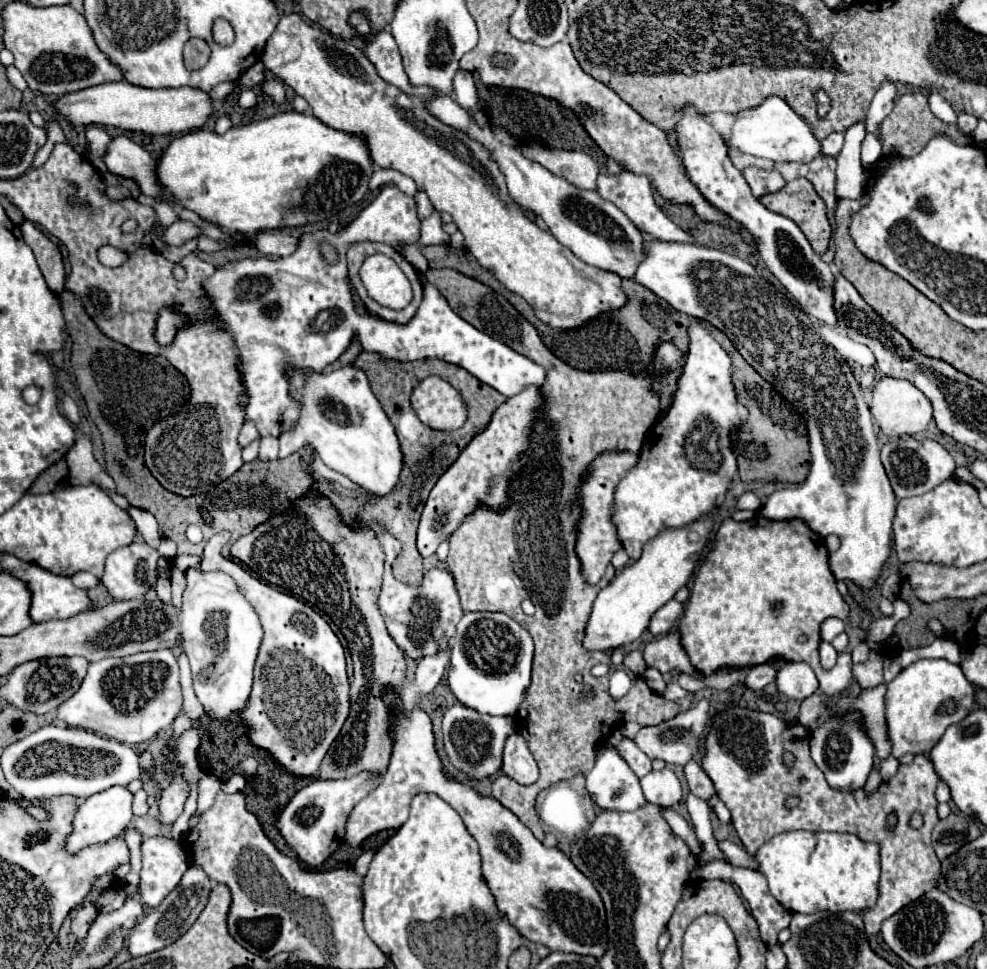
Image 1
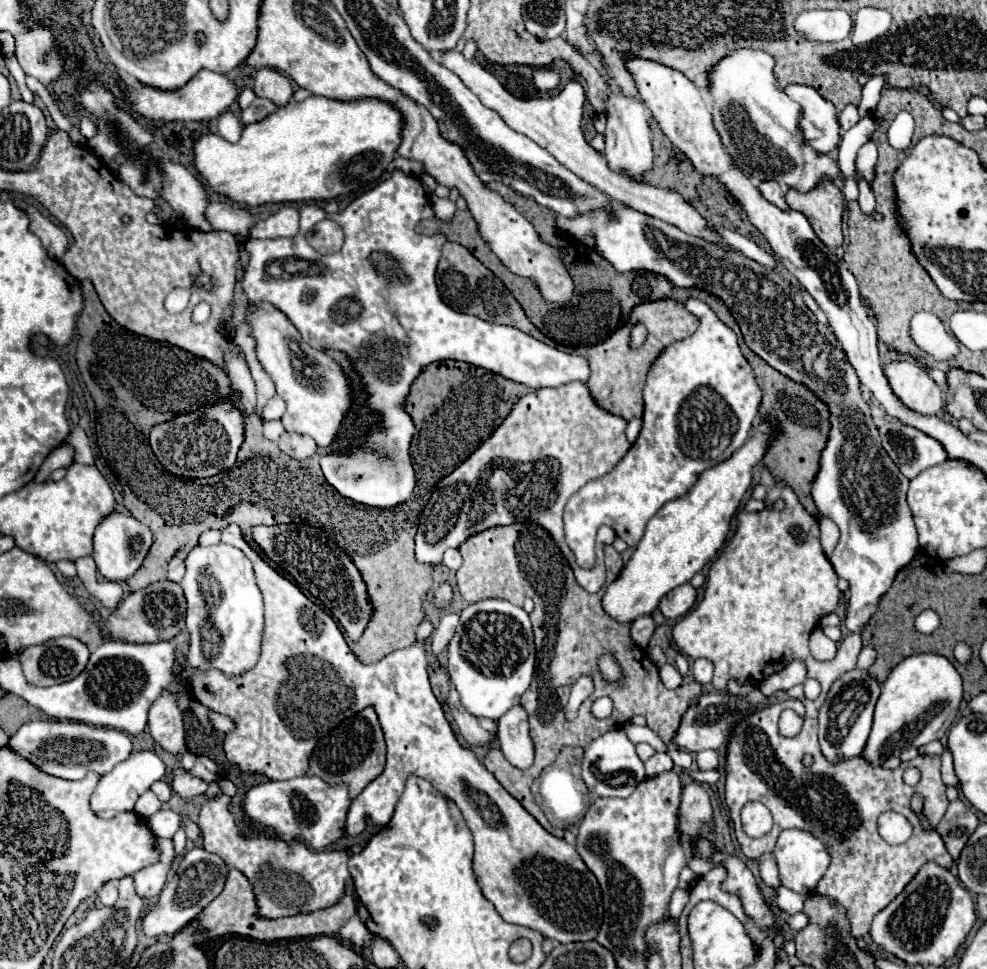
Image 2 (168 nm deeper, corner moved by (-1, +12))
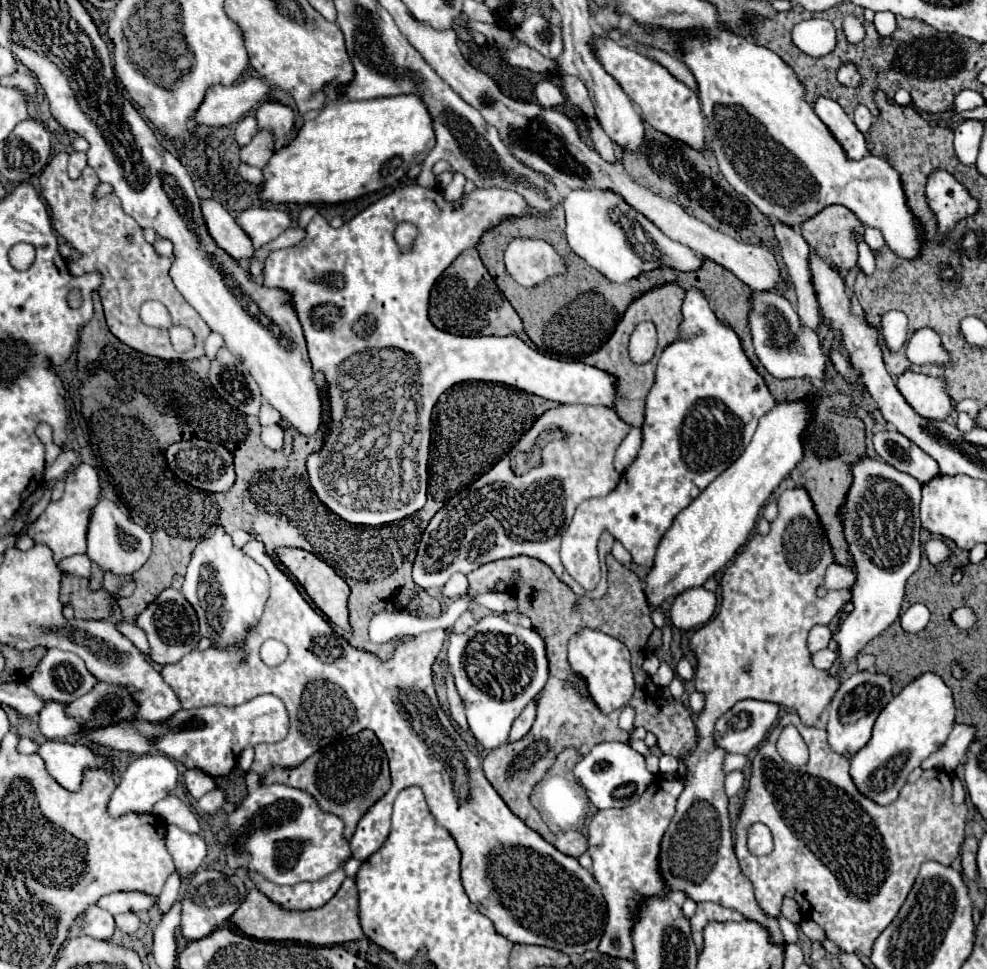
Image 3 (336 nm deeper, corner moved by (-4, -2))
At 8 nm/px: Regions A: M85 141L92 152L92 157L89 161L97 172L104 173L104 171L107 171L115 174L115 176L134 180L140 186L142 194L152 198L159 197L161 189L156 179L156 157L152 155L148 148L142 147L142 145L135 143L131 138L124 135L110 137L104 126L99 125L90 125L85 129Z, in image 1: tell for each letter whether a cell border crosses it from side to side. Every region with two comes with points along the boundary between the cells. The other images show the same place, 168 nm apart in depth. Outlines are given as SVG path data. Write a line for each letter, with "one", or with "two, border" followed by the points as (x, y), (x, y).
A: two, border (111, 137), (100, 157), (107, 170)

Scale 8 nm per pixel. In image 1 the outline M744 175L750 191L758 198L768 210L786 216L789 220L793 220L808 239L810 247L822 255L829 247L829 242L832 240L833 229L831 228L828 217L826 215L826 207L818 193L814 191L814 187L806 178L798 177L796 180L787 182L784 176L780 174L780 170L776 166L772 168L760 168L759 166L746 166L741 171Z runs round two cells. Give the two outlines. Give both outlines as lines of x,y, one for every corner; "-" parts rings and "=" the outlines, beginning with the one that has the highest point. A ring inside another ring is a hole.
755,165
746,166
741,172
755,198
779,192
787,184
776,166
772,166
772,168
760,168
=
798,177
796,180
787,182
779,192
761,196
758,198
758,201
766,206
768,210
776,212
776,214
781,214
781,216
786,216
789,220
793,220
808,239
810,247
818,255
826,252
829,242
832,240
833,229
829,224
824,202
819,198
818,193
814,191
814,187
809,180

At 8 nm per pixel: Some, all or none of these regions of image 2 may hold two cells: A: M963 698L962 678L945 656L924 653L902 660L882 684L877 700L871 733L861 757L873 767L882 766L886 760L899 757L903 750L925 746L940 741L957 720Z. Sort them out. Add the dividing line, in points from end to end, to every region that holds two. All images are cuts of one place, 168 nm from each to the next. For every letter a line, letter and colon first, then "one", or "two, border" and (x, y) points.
A: one

